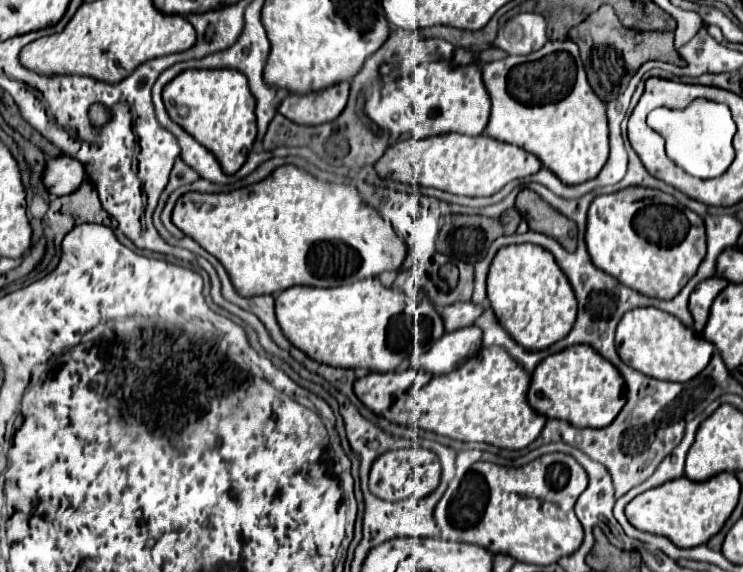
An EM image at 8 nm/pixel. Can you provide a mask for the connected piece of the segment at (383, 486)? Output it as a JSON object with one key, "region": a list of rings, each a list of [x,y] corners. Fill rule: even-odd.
{"region":[[[401,448],[385,452],[373,462],[369,474],[369,490],[381,500],[399,502],[415,494],[423,484],[425,484],[425,494],[431,494],[437,488],[439,478],[441,478],[441,464],[433,452],[423,448]]]}

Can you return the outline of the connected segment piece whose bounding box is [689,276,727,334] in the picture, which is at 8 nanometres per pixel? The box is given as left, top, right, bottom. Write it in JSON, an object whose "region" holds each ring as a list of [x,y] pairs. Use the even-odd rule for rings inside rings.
{"region":[[[719,276],[707,278],[701,284],[697,284],[697,288],[693,290],[693,294],[689,296],[689,312],[693,316],[693,332],[701,334],[703,326],[709,318],[709,308],[713,304],[713,300],[717,298],[717,294],[727,286],[727,282]]]}

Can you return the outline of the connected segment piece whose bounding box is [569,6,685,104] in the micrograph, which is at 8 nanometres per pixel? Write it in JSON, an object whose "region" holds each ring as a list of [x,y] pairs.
{"region":[[[601,6],[593,14],[589,14],[581,24],[573,26],[569,30],[569,40],[573,40],[581,50],[581,60],[587,72],[587,80],[593,88],[593,92],[607,104],[615,100],[629,84],[633,74],[639,70],[639,66],[647,60],[661,60],[675,66],[685,66],[681,62],[675,46],[673,46],[673,34],[665,32],[635,32],[625,28],[619,18],[615,16],[611,6]]]}

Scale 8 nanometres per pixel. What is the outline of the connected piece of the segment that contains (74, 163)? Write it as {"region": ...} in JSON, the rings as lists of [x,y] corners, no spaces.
{"region":[[[61,154],[45,164],[43,170],[43,184],[51,196],[65,196],[79,188],[85,178],[85,168],[79,160]]]}

